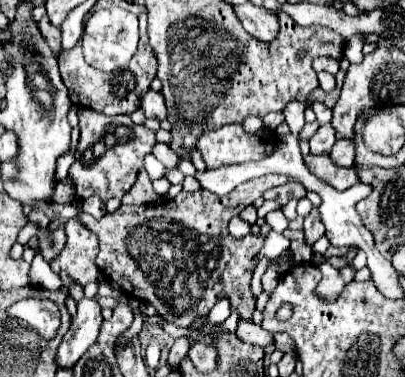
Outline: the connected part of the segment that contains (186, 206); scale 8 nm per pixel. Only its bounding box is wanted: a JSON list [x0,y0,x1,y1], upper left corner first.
[83,174,293,326]

